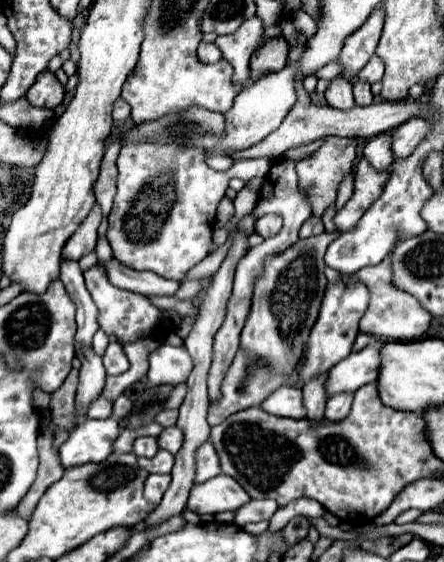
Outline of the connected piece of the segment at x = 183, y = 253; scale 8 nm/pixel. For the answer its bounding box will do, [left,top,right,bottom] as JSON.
[107,141,269,281]

